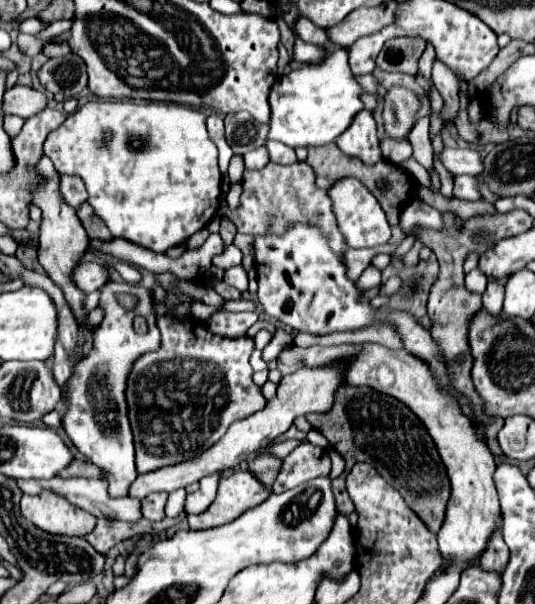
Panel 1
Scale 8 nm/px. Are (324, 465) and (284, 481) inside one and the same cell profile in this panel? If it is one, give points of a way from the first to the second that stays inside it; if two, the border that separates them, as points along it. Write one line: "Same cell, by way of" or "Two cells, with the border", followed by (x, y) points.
Same cell, by way of (304, 477)

